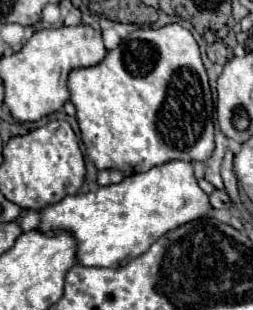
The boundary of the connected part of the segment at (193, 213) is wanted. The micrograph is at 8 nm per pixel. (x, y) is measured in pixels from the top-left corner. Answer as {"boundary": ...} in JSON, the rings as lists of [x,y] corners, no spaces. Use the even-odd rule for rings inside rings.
{"boundary":[[[173,160],[147,172],[127,176],[119,184],[103,186],[87,194],[65,196],[61,202],[41,210],[43,220],[39,230],[45,234],[69,230],[77,238],[77,260],[83,266],[121,268],[149,250],[161,234],[185,222],[205,218],[211,210],[209,196],[199,188],[193,176],[193,166]]]}

